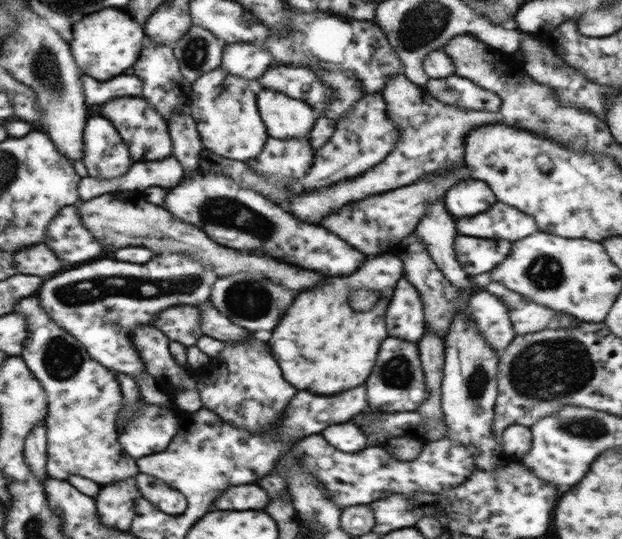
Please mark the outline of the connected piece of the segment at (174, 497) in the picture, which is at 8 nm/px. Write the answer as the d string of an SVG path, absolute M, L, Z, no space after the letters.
M138 474L137 488L144 499L158 506L166 514L182 514L186 510L186 496L176 488L170 488L162 480L146 474Z

